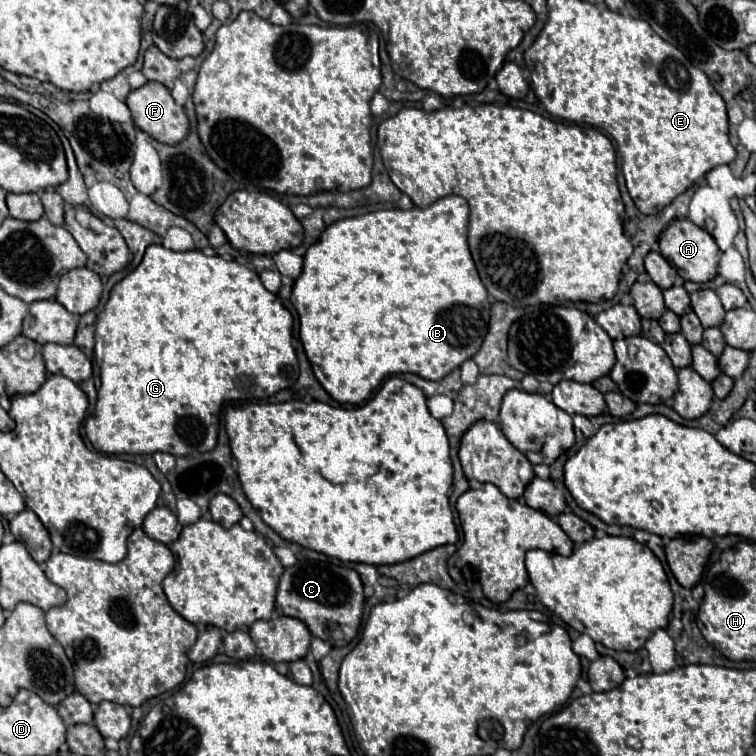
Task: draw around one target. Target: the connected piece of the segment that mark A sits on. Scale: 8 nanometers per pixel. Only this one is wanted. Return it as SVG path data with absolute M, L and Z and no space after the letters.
M683 218L683 220L675 220L659 238L659 250L663 254L663 258L667 258L679 272L679 276L683 280L691 280L697 284L705 284L709 280L713 280L717 276L717 268L719 268L719 258L721 258L721 250L715 244L713 236L695 226L691 220Z

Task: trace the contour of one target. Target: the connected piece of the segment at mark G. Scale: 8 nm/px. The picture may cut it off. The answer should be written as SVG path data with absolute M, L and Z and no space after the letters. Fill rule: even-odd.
M153 244L145 250L141 264L127 274L121 282L117 282L111 290L109 302L105 304L103 314L97 316L95 322L95 362L101 368L101 388L98 389L97 402L94 412L85 421L84 429L93 447L108 455L122 454L153 454L153 452L169 452L173 456L191 456L213 450L217 444L219 432L219 412L223 402L229 400L265 400L279 390L293 386L299 378L299 362L295 350L291 346L291 330L293 318L289 310L281 304L277 294L265 290L259 280L259 274L235 260L223 260L221 256L205 256L199 250L189 252L173 252L165 246Z

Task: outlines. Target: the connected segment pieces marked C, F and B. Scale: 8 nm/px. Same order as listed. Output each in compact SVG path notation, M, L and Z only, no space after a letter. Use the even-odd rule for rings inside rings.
M299 558L297 564L285 568L277 586L277 614L291 616L307 624L315 638L329 642L331 646L347 646L359 630L363 616L363 584L355 570L337 566L327 560Z
M147 82L145 86L131 90L127 96L137 128L163 144L177 144L187 136L189 120L185 110L175 104L171 92L159 82Z
M451 194L451 196L439 198L427 208L413 206L411 210L401 210L401 208L377 210L377 212L369 212L363 216L337 220L325 228L325 232L319 236L315 244L309 246L303 258L303 272L293 284L291 304L295 306L299 314L299 336L301 336L305 354L311 362L313 374L317 376L317 380L321 382L321 386L327 390L327 394L333 400L337 400L339 404L361 404L391 374L411 372L427 380L439 380L447 376L451 370L455 370L457 366L461 366L465 360L469 360L479 350L487 334L487 324L489 324L489 304L485 310L485 302L489 302L489 294L475 270L471 252L467 246L467 218L469 218L467 202L461 196Z

